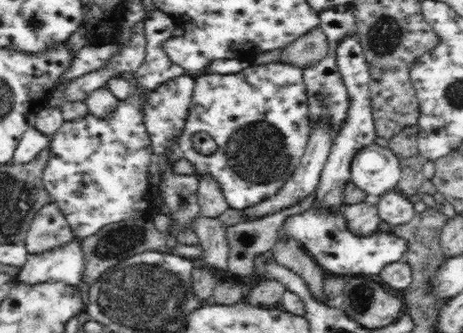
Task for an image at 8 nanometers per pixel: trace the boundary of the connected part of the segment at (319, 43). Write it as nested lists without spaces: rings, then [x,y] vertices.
[[[317,27],[281,49],[279,60],[303,69],[325,58],[327,52],[329,52],[329,40],[323,30]]]

